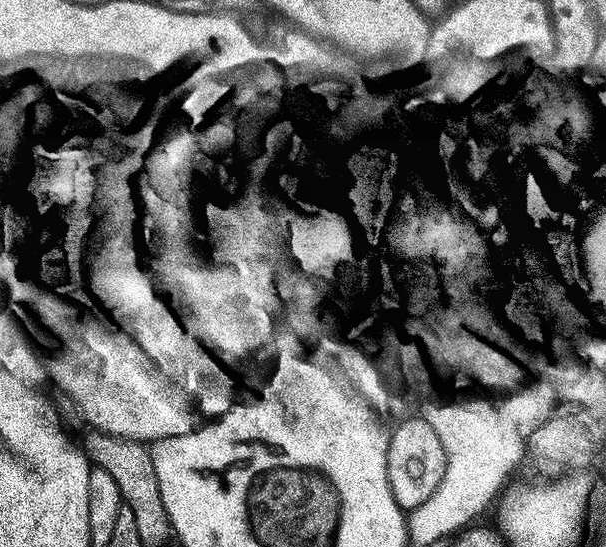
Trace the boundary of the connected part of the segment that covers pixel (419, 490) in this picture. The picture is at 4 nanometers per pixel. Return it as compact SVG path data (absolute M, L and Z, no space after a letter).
M415 415L412 421L403 421L399 426L394 426L387 456L387 478L393 499L397 499L400 509L410 511L425 503L441 483L445 465L446 455L441 439L423 418Z

